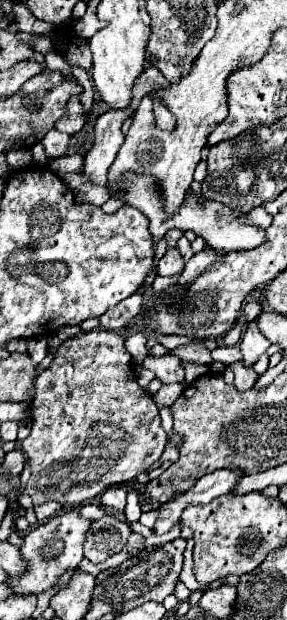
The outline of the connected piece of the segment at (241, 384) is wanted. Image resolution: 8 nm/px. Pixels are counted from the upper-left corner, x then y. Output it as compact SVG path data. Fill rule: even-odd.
M234 362L234 364L230 364L230 366L226 366L226 368L230 368L232 372L234 372L234 386L238 388L238 390L248 390L248 388L252 388L254 386L254 382L258 380L258 376L256 376L256 372L252 370L252 368L246 368L242 362Z

